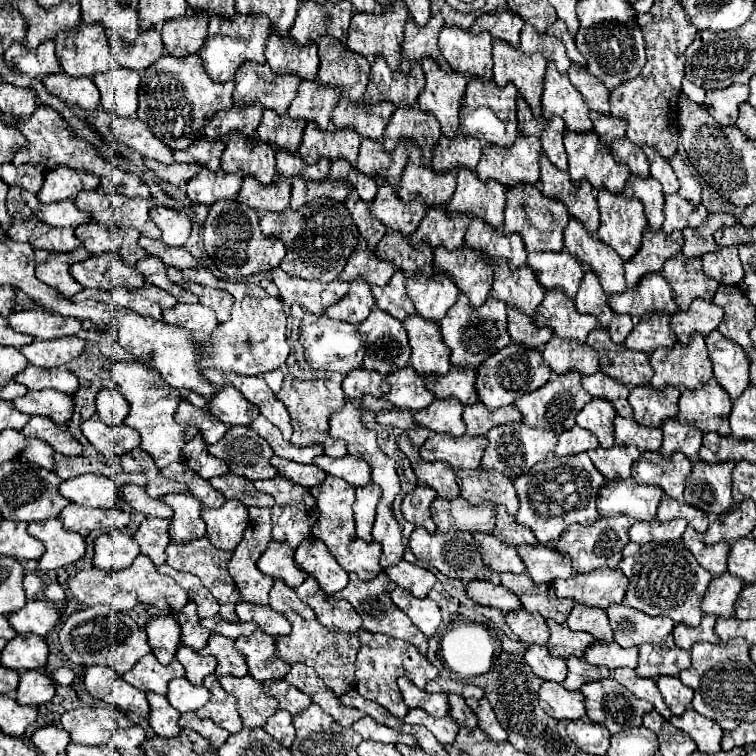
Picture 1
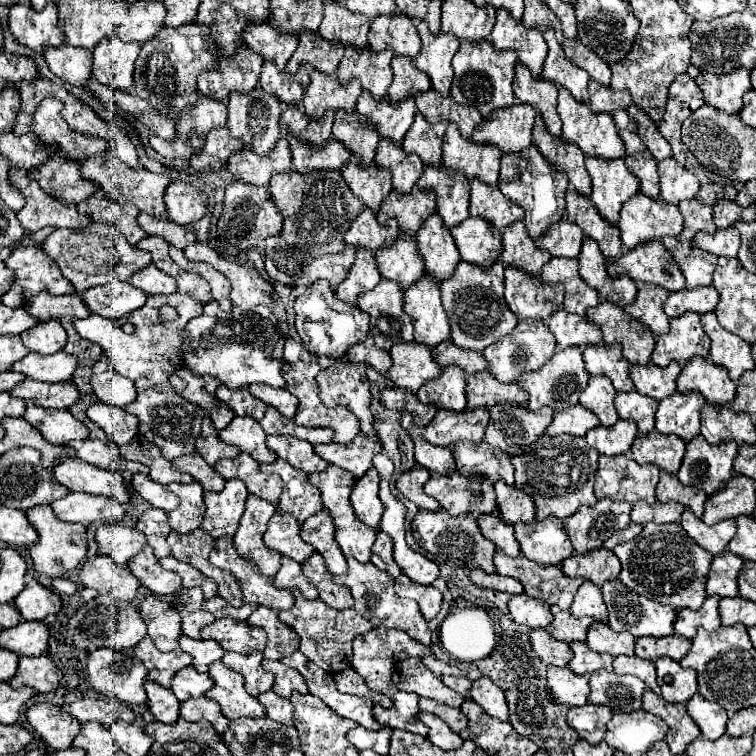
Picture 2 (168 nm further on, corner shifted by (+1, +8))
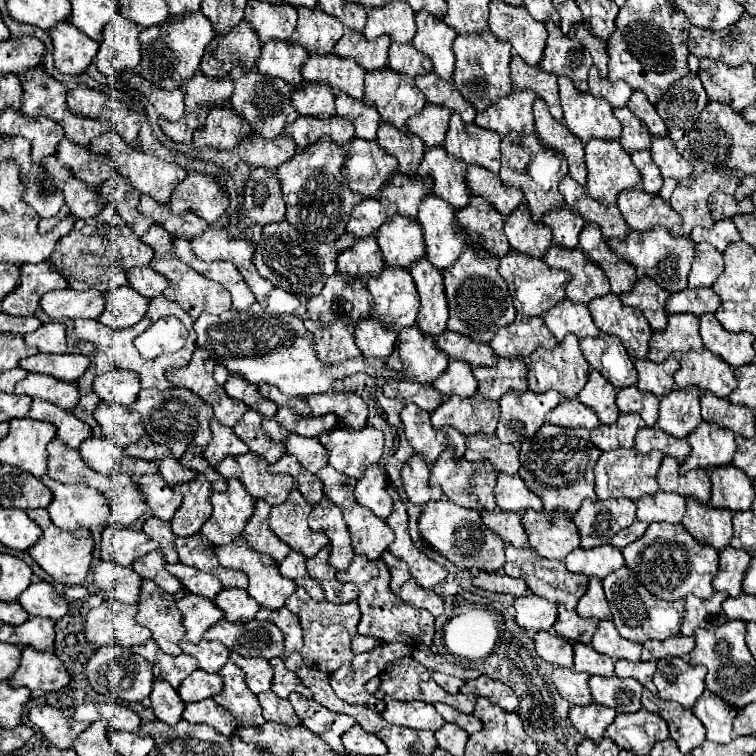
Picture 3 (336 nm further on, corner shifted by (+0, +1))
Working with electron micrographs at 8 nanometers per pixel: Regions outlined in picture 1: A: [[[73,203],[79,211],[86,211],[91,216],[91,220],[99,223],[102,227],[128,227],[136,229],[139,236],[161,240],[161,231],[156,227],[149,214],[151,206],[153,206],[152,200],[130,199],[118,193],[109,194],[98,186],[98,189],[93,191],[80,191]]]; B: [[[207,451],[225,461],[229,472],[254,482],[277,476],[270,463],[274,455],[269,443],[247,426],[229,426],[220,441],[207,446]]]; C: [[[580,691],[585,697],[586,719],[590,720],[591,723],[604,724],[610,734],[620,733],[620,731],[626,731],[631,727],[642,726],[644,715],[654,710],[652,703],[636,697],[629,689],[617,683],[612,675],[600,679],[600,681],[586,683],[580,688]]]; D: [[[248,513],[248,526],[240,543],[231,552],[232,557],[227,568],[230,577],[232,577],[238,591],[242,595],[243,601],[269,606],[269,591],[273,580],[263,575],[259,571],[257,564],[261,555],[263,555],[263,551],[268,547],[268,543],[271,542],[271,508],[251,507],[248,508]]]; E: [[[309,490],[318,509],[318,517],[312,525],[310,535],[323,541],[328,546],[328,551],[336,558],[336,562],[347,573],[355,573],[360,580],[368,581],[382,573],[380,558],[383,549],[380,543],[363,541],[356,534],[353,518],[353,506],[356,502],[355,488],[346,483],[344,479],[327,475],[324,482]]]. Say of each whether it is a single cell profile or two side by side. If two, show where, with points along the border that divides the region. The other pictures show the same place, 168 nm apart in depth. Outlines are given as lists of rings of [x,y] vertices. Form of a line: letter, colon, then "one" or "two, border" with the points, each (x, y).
A: one
B: one
C: one
D: one
E: one

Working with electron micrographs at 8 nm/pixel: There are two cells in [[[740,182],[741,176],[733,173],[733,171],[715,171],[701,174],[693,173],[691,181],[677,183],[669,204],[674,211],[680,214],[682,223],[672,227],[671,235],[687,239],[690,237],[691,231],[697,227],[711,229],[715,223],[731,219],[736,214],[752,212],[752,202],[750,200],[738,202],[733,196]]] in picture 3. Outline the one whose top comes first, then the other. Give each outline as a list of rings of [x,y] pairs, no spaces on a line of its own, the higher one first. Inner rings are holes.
[[[715,171],[693,173],[691,181],[677,183],[669,204],[680,214],[682,223],[672,227],[671,235],[687,239],[697,227],[711,229],[715,223],[708,198],[717,191],[734,195],[740,182],[741,176],[733,171]]]
[[[719,191],[712,193],[711,197],[708,198],[708,206],[714,223],[731,219],[736,214],[742,214],[742,212],[752,212],[752,202],[750,200],[738,202],[733,195]]]

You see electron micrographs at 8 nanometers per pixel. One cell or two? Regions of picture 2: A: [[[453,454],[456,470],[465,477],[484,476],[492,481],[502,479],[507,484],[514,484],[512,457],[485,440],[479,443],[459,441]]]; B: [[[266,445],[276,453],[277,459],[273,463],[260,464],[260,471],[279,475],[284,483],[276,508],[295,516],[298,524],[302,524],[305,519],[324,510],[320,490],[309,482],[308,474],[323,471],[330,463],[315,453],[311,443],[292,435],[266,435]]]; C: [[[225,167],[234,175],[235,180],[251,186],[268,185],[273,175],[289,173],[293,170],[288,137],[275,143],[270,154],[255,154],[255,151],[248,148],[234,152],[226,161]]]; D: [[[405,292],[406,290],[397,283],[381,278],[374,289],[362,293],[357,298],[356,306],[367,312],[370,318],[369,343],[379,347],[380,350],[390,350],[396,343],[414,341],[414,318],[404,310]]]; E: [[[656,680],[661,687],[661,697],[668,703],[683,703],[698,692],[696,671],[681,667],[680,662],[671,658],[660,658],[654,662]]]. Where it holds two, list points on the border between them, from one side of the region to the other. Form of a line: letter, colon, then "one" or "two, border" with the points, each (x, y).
A: one
B: two, border (277, 458), (283, 458), (296, 468), (308, 473)
C: one
D: one
E: one

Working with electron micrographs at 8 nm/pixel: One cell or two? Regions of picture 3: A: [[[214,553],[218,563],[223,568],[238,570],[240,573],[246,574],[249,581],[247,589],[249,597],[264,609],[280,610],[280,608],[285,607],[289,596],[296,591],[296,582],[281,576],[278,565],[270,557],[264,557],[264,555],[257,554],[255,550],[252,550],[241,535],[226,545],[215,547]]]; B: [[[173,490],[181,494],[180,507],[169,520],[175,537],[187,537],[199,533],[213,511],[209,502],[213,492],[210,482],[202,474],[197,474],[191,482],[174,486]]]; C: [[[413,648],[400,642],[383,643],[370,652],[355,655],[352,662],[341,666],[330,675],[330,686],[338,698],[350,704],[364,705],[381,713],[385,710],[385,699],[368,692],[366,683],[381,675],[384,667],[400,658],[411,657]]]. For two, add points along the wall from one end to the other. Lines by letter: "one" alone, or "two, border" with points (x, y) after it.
A: one
B: one
C: one

